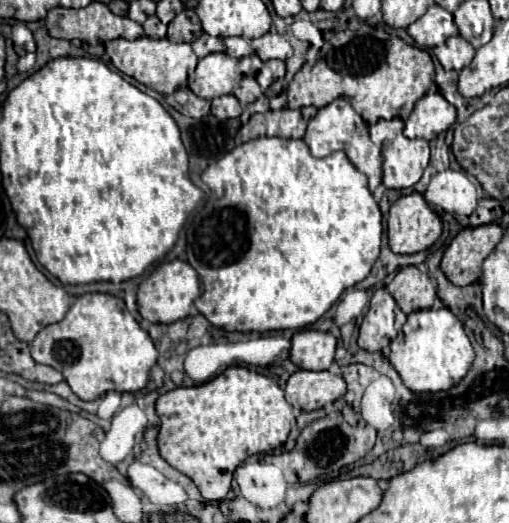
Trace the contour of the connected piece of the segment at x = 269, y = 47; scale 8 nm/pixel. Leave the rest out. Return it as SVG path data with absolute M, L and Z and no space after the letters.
M267 32L265 36L261 38L255 38L251 40L251 46L253 52L261 59L263 62L267 60L287 60L291 54L293 54L293 48L291 44L277 32Z

